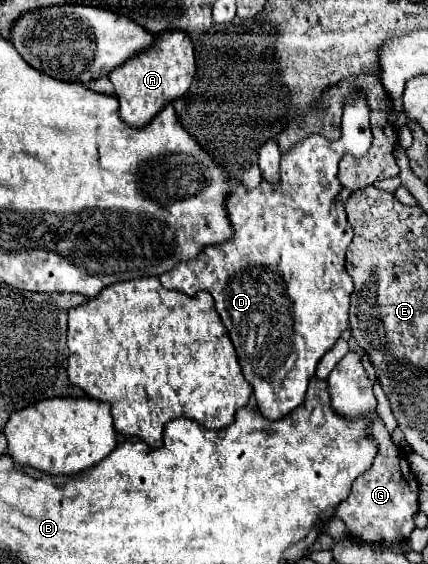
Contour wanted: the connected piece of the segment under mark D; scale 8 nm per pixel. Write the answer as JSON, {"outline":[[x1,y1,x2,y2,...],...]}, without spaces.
{"outline":[[368,109,350,111,352,115,350,119,344,119,342,137,338,141,328,141,314,133,296,143,290,151,282,153,282,185,272,185,268,181,262,181,256,189,234,185,236,189,228,195,226,207,236,237,220,245,210,245,196,261,178,263,172,271,160,277,166,289,176,289,186,295,194,295,204,289,214,297,216,311,228,329,232,345,236,347,242,373,254,389,260,413,268,419,282,419,302,405,306,387,316,373,320,357,348,327,354,281,344,267,344,255,352,241,352,227,348,227,344,205,336,201,342,191,338,181,338,161,345,154,362,157,372,145]]}

